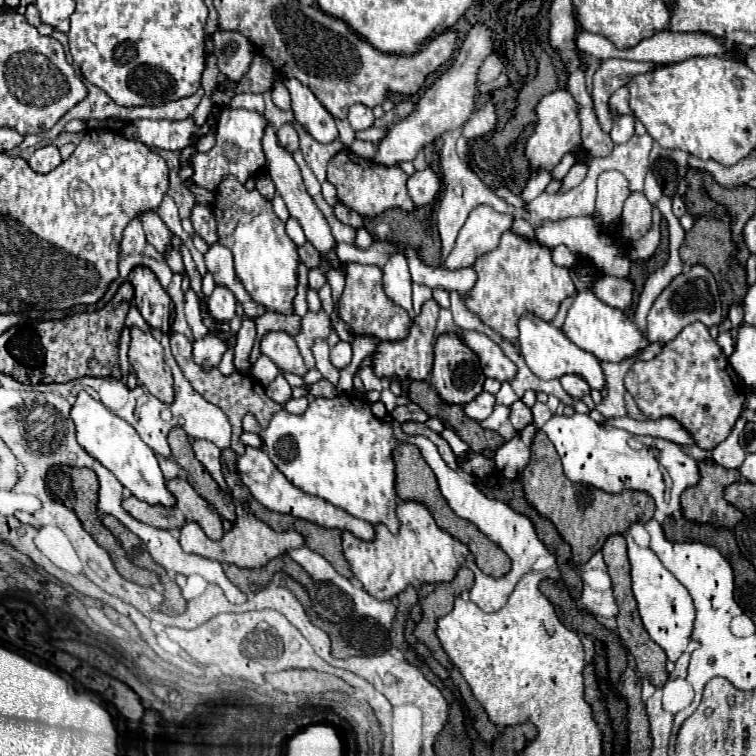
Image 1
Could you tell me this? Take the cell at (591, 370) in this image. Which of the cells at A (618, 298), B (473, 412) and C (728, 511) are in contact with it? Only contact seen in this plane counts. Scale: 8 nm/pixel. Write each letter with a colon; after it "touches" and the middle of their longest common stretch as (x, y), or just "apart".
A: apart
B: apart
C: apart

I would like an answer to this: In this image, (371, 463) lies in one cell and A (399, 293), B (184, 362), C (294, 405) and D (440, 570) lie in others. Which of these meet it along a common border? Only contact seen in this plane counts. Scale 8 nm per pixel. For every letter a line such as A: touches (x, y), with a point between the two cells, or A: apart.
A: apart
B: touches (273, 415)
C: touches (297, 413)
D: touches (397, 518)

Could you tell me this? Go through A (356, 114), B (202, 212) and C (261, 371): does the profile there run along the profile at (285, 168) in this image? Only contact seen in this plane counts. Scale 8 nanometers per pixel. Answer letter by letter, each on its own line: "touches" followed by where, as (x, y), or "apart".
A: apart
B: apart
C: apart

